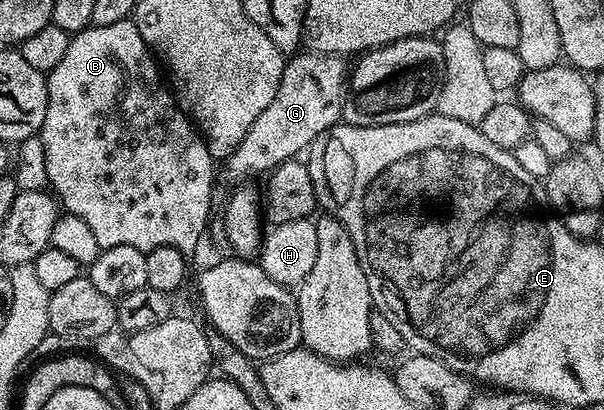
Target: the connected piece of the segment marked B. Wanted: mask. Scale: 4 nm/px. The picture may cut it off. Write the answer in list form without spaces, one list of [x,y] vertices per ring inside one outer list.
[[[129,19],[112,22],[112,26],[91,26],[82,32],[73,33],[68,50],[64,53],[63,60],[60,61],[60,66],[56,66],[56,70],[52,70],[46,76],[48,110],[44,114],[40,137],[44,146],[47,182],[59,205],[67,213],[84,220],[102,250],[114,246],[132,246],[148,253],[156,250],[156,246],[172,246],[176,250],[190,254],[196,250],[200,236],[207,233],[206,223],[210,220],[210,199],[214,196],[216,161],[210,155],[201,132],[192,123],[190,117],[178,107],[175,93],[171,91],[168,84],[168,89],[166,89],[161,75],[163,76],[163,73],[160,71],[159,61],[144,42],[144,38],[140,38],[140,30],[136,30],[133,19]]]

